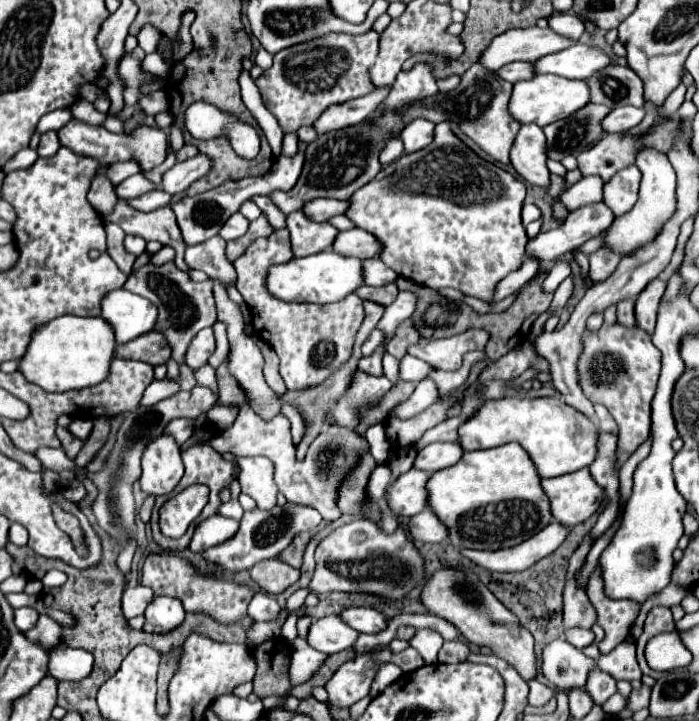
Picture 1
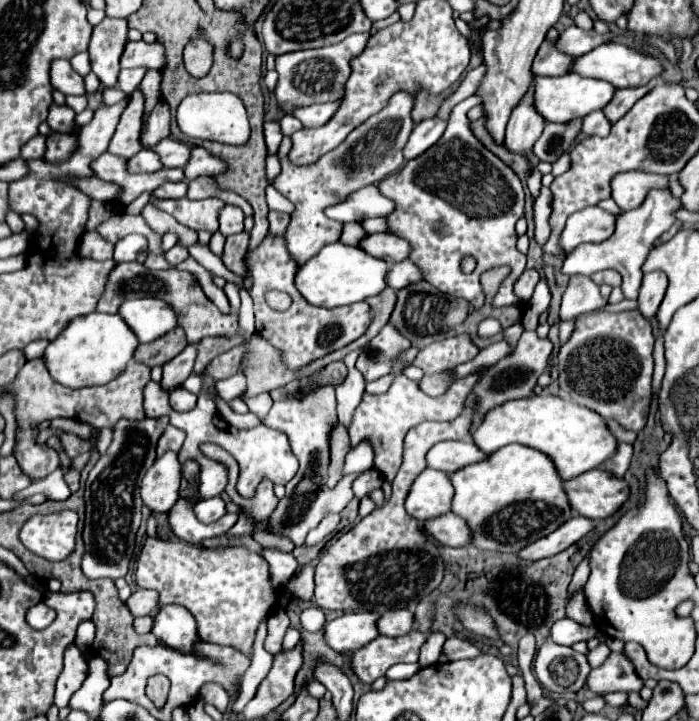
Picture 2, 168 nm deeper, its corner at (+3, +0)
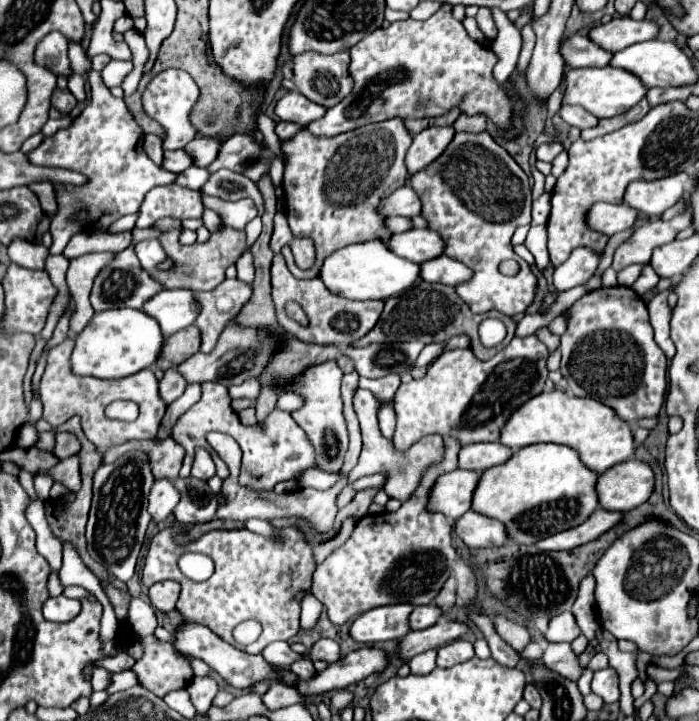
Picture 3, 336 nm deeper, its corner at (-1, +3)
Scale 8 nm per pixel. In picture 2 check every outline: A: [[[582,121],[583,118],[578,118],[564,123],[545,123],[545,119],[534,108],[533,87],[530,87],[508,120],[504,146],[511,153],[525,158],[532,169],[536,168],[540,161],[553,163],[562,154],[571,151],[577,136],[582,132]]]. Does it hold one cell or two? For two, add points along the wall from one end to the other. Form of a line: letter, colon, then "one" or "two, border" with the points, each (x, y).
A: two, border (546, 123), (539, 137), (532, 145), (532, 151), (539, 161)

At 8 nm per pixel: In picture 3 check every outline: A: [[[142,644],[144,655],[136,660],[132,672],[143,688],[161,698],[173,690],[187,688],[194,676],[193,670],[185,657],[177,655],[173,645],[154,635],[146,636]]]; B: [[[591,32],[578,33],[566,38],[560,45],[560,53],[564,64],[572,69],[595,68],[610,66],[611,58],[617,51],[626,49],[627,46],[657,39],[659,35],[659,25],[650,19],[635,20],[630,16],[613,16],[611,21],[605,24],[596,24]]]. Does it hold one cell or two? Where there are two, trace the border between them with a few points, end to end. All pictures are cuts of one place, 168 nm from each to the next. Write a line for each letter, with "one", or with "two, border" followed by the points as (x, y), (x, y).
A: one
B: two, border (587, 33), (597, 44), (607, 51), (614, 53)

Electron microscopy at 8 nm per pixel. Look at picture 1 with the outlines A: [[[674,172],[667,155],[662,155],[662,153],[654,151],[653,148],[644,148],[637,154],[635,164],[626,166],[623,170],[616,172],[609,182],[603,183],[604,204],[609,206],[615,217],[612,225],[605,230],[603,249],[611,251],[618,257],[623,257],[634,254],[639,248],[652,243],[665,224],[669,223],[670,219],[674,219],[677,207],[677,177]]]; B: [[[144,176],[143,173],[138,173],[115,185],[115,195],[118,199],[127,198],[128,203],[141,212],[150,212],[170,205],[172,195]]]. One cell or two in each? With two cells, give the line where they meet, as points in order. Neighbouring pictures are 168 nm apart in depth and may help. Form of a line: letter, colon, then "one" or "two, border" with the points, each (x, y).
A: two, border (635, 164), (641, 175), (638, 184), (637, 200), (628, 211), (615, 217)
B: two, border (159, 188), (143, 194), (127, 198)

